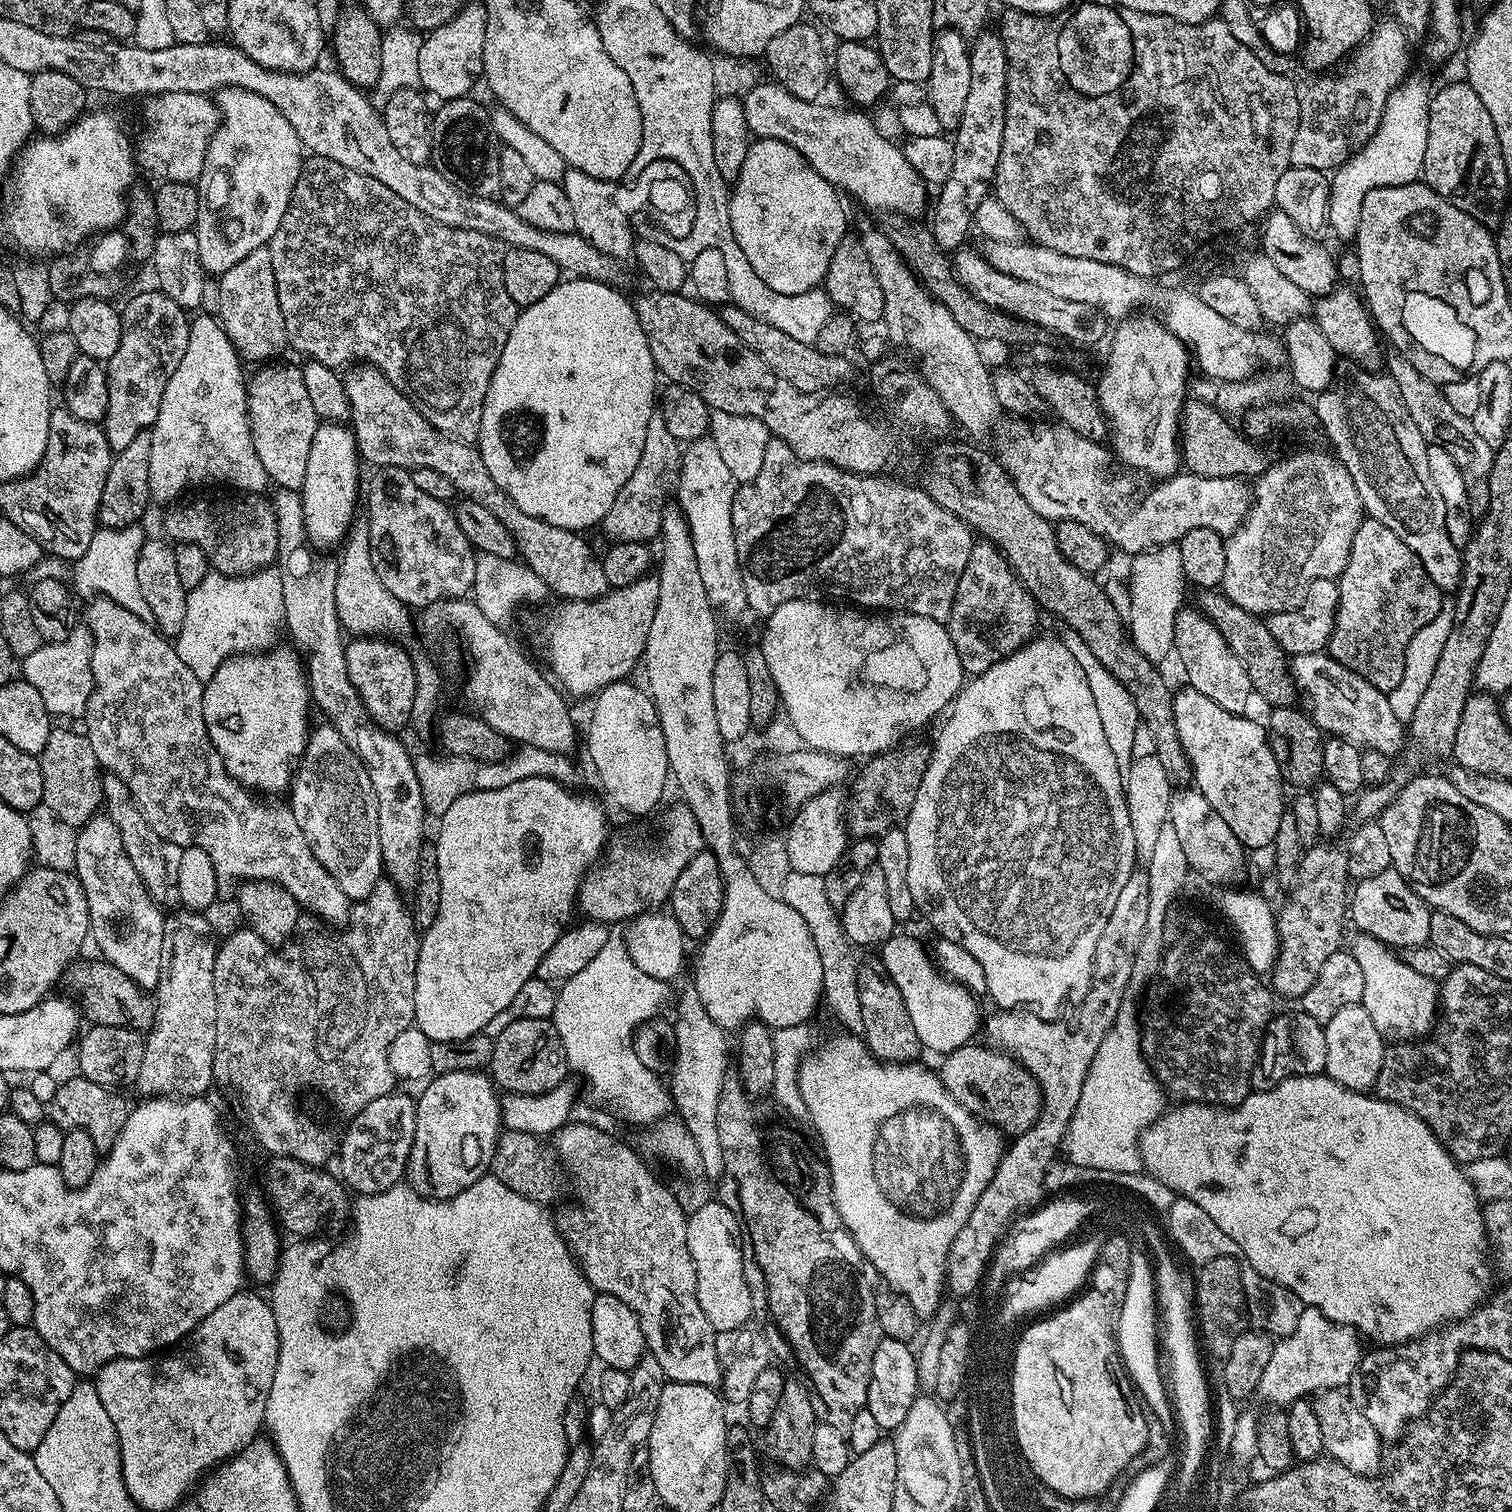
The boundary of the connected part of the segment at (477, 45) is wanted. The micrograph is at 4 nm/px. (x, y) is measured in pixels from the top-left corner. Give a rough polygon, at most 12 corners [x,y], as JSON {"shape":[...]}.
{"shape":[[465,3],[418,50],[419,87],[468,96],[484,74],[486,10]]}

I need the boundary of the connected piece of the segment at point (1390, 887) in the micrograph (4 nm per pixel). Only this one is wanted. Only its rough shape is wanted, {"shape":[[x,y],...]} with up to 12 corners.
{"shape":[[1394,870],[1350,892],[1356,930],[1427,945],[1433,909]]}

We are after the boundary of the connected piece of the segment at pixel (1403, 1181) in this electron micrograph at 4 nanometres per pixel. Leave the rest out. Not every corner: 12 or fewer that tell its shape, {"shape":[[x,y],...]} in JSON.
{"shape":[[1327,1074],[1184,1102],[1140,1163],[1373,1345],[1489,1299],[1430,1126]]}

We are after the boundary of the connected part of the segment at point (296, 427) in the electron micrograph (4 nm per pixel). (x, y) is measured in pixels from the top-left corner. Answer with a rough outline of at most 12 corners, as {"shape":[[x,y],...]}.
{"shape":[[299,365],[247,383],[254,450],[279,489],[304,486],[320,425]]}

